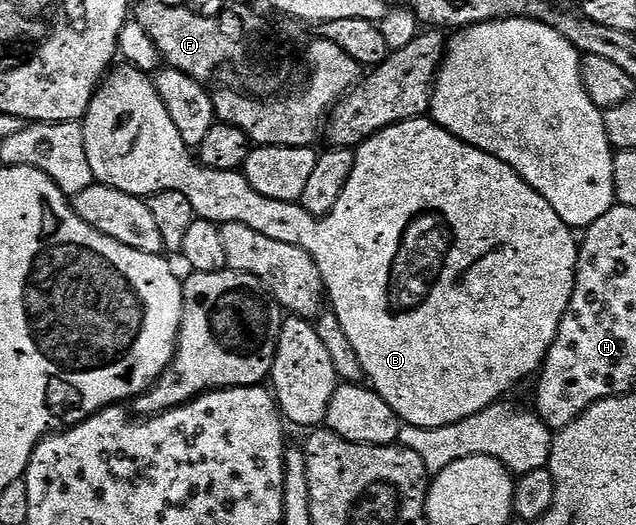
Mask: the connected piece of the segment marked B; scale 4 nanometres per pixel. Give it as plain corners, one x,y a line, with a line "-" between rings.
115,66
103,78
98,90
94,92
90,108
82,123
84,149
88,149
88,165
92,165
95,180
112,189
120,189
124,193
139,197
149,197
161,191
184,193
184,197
188,197
188,202
192,204
197,218
207,219
209,223
219,225
224,223
248,225
248,229
256,229
256,233
264,233
264,237
272,237
272,241
284,241
288,245
304,248
320,269
322,284
326,286
325,298
335,317
339,319
344,333
348,335
349,341
352,341
352,349
360,359
369,386
373,387
380,397
384,397
388,405
392,405
392,409
403,424
427,428
464,421
474,414
480,414
482,410
488,409
503,397
509,396
506,394
517,383
524,382
530,374
533,376
545,363
548,349
552,349
552,341
556,341
560,321
564,321
564,313
572,301
579,246
572,241
572,228
558,216
556,209
552,209
552,205
544,201
544,197
540,197
540,193
536,193
536,189
532,189
532,185
524,182
504,161
460,141
452,133
444,130
439,123
435,123
433,118
409,119
376,133
367,143
360,144
354,151
352,177
348,177
348,185
344,185
340,193
340,201
336,201
332,213
317,219
302,208
301,202
276,201
272,197
264,197
264,193
256,193
256,189
248,185
246,176
241,170
221,171
203,167
192,154
191,148
187,147
180,137
172,117
168,117
168,109
156,93
153,78
147,72
138,71
135,67
121,66

